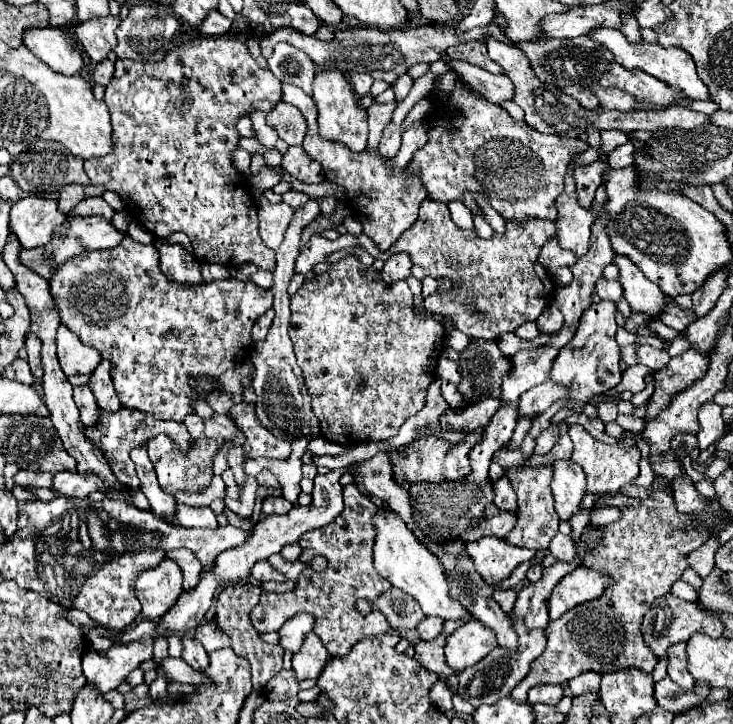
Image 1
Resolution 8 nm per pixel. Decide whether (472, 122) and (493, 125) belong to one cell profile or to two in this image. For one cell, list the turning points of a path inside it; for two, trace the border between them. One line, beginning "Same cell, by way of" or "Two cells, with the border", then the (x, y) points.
Same cell, by way of (481, 121)

